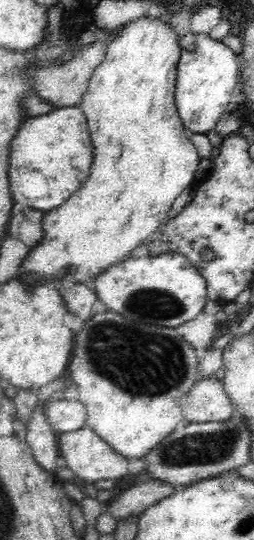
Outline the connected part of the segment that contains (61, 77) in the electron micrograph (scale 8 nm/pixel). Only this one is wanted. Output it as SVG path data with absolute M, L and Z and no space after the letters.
M94 40L74 52L68 61L40 67L32 75L35 81L35 93L44 100L52 102L57 108L78 105L87 91L89 79L94 69L104 61L106 49L108 49L108 43Z

